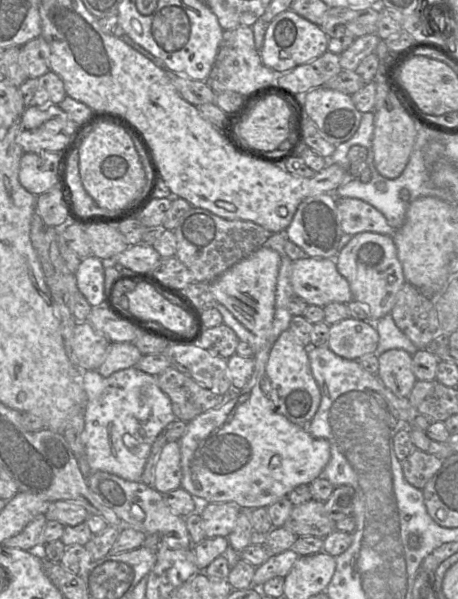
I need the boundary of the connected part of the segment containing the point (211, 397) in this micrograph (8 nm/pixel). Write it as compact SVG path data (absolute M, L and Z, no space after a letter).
M172 367L157 376L157 383L169 397L177 420L189 422L224 403L223 395L202 387L189 376Z

